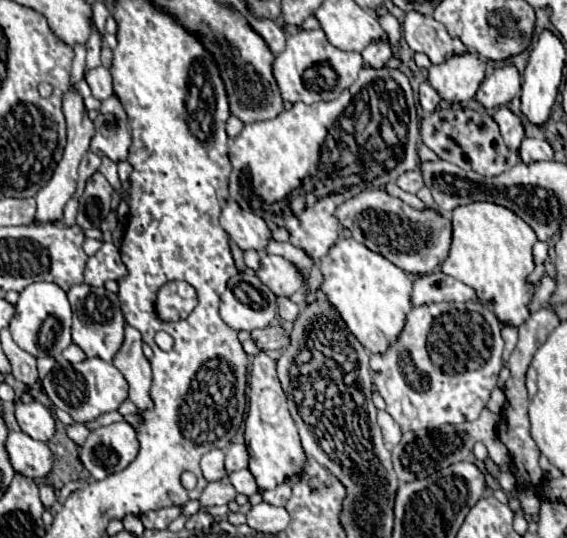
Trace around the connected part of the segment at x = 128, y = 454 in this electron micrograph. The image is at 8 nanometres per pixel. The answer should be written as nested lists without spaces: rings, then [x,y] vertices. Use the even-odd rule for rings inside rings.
[[[117,422],[93,430],[81,446],[81,462],[95,480],[103,480],[127,468],[139,452],[139,440],[131,424]]]

